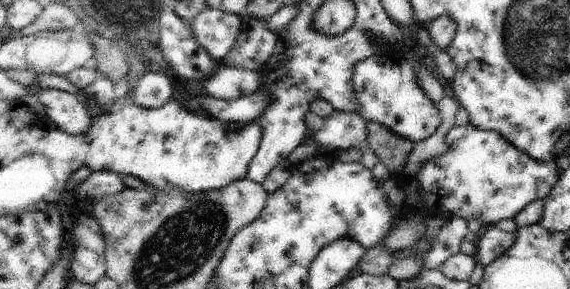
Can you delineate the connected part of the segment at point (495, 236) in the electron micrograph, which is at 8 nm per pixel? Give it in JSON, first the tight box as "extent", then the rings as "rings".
{"extent":[475,228,517,268],"rings":[[[489,228],[479,242],[475,244],[475,260],[477,264],[483,264],[485,268],[491,266],[493,260],[497,260],[501,254],[505,254],[515,242],[517,242],[517,232],[501,232],[499,228]]]}

